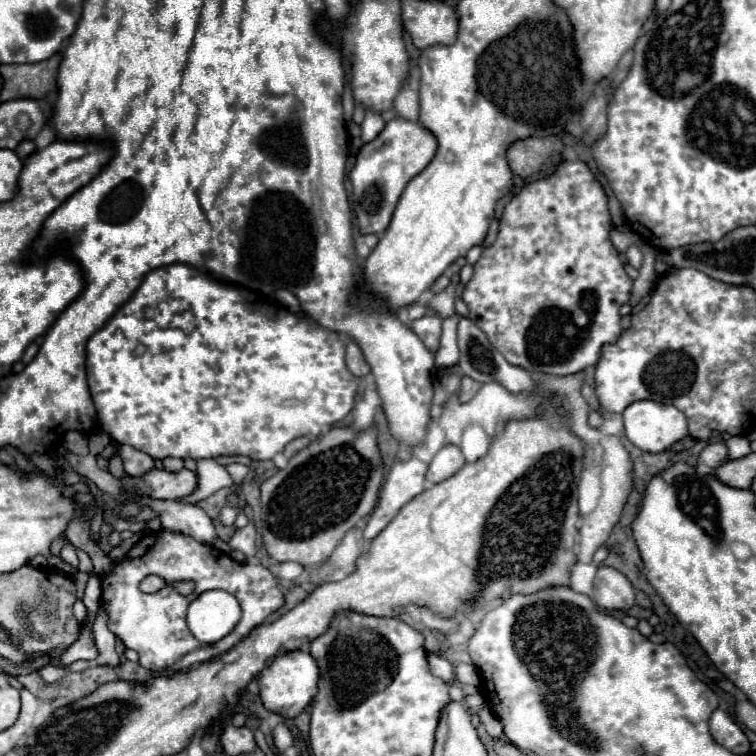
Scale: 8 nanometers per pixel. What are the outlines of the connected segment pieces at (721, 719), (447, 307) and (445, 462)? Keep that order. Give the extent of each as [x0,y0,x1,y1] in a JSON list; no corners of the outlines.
[[710,709,750,755],[428,285,454,317],[426,445,466,483]]

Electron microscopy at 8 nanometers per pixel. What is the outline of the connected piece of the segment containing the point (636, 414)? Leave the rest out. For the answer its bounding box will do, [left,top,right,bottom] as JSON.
[622,401,688,453]

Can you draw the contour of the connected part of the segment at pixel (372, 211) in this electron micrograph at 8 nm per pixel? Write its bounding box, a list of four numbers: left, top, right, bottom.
[350,119,436,235]

